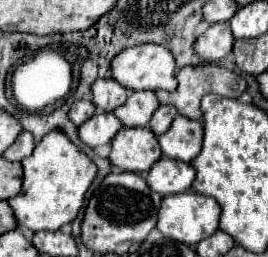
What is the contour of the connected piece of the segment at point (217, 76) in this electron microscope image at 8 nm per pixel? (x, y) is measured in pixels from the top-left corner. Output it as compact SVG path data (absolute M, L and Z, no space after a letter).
M199 64L185 66L177 72L177 90L175 92L155 92L161 104L171 104L185 118L201 118L199 102L205 94L213 92L225 98L239 98L245 92L245 80L217 64Z

